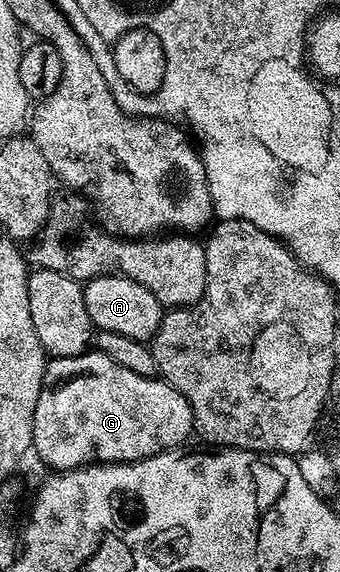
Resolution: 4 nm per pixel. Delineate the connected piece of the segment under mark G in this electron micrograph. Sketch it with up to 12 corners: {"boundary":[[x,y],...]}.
{"boundary":[[101,351],[54,356],[32,451],[50,469],[180,449],[193,411]]}

